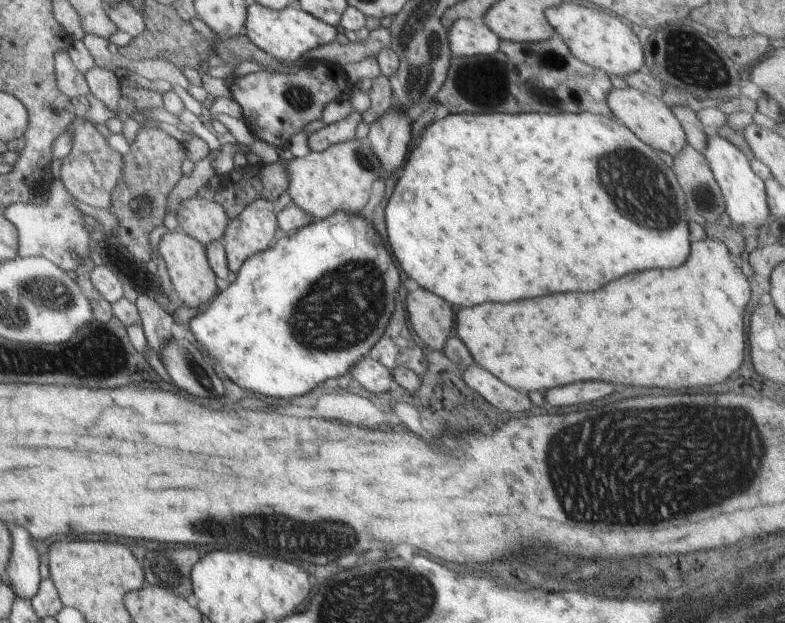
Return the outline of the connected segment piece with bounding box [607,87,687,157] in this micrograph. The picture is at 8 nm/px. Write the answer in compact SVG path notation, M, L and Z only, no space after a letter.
M613 88L607 96L607 104L617 121L623 123L639 140L650 146L654 151L661 151L674 157L687 145L687 139L678 118L663 100L653 95L646 95L634 88L620 90Z

